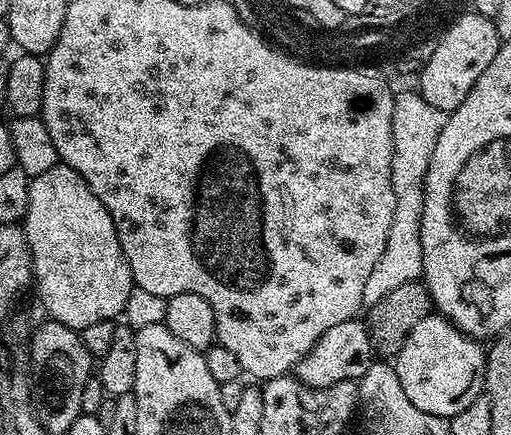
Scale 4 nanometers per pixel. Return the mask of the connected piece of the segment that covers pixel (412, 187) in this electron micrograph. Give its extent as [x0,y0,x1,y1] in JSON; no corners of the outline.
[363,90,447,305]

